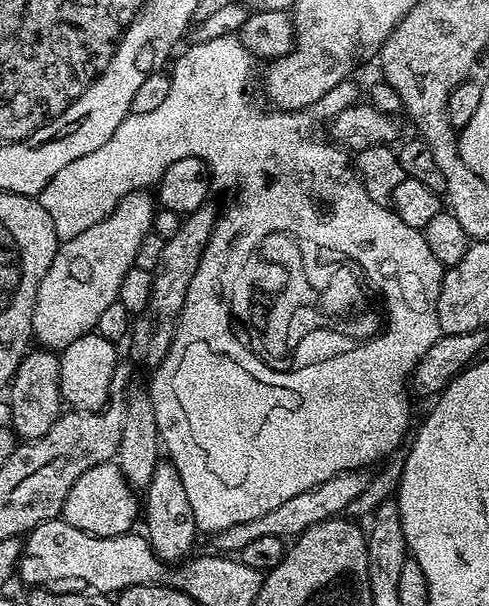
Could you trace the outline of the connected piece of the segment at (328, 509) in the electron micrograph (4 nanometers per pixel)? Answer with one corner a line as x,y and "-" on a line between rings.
367,469
338,473
333,479
327,479
325,483
321,483
309,491
301,491
301,495
293,495
293,499
281,503
281,507
269,511
266,515
261,515
257,519
249,519
245,523
237,523
228,529
222,529
213,537
216,547
219,548
216,550
223,555
235,555
238,554
241,547
245,547
245,543
250,543
253,539
261,539
261,535
294,539
311,525
327,521
330,517
346,514
348,512
346,509
366,491
367,484
371,481
369,474

